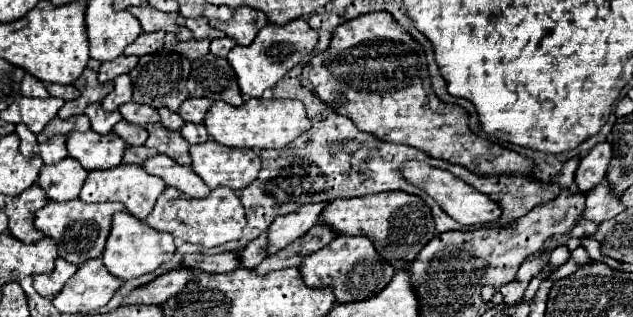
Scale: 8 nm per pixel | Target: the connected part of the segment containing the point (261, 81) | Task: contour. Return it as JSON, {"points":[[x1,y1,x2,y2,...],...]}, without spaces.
{"points":[[294,19,284,27,268,23,258,31,256,39,248,47,236,45,226,59,236,71,238,85,244,99,262,97,266,89,272,89,294,65,298,65,306,55,310,55,316,43,318,43,318,33,304,19]]}

